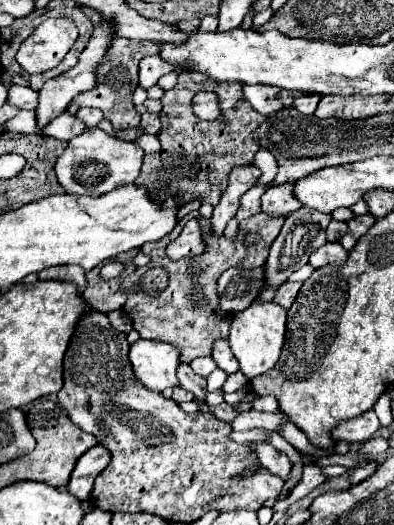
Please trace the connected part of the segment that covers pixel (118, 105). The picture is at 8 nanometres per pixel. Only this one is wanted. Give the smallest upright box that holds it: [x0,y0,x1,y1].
[76,38,160,130]

